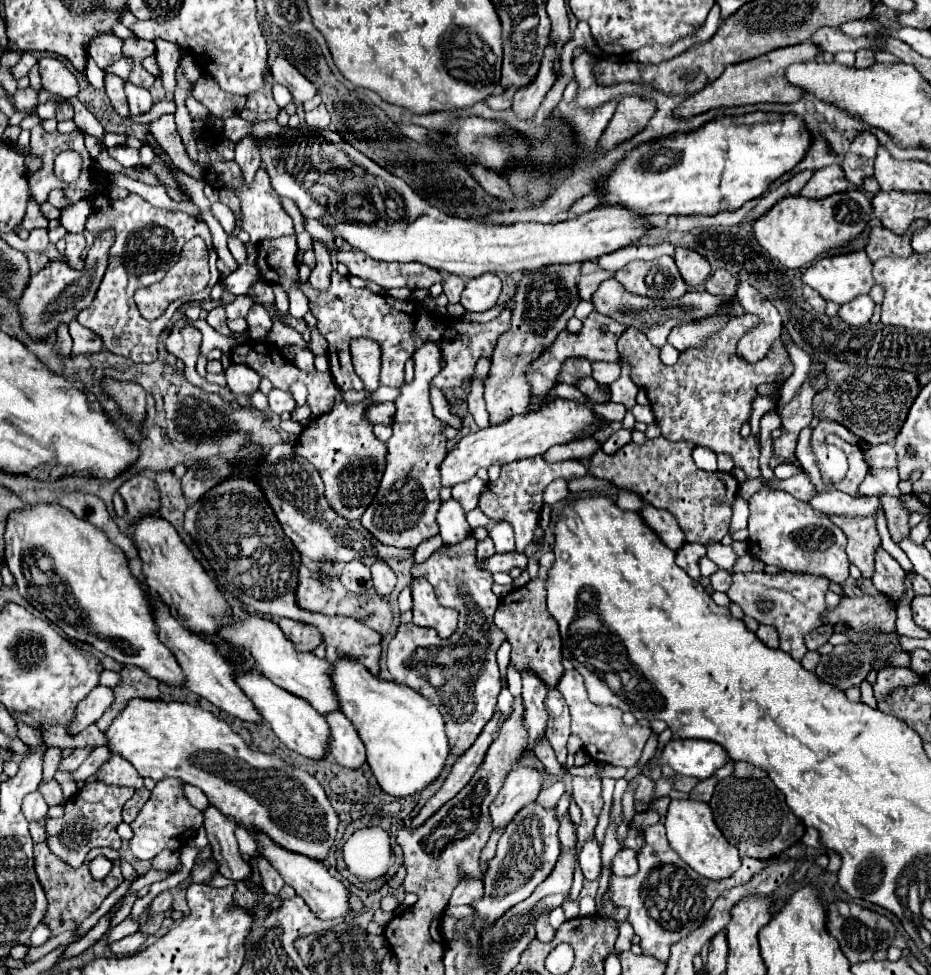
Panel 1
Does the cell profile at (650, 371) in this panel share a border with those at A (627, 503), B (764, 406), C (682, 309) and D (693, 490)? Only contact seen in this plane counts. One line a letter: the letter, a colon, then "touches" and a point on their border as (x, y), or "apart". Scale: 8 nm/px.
A: apart
B: touches (750, 407)
C: touches (645, 335)
D: touches (678, 441)

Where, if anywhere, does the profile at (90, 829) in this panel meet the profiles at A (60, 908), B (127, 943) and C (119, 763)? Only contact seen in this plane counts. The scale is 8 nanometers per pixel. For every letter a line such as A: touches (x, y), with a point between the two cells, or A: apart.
A: touches (85, 856)
B: apart
C: touches (115, 784)

